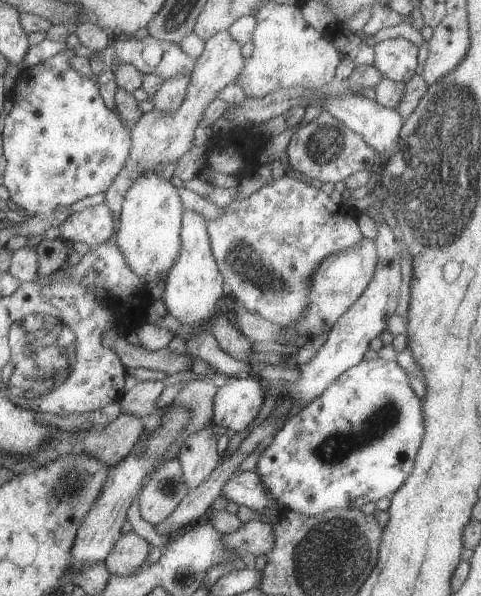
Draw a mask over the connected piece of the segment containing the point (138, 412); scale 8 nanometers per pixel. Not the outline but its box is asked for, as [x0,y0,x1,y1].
[121,381,164,419]

